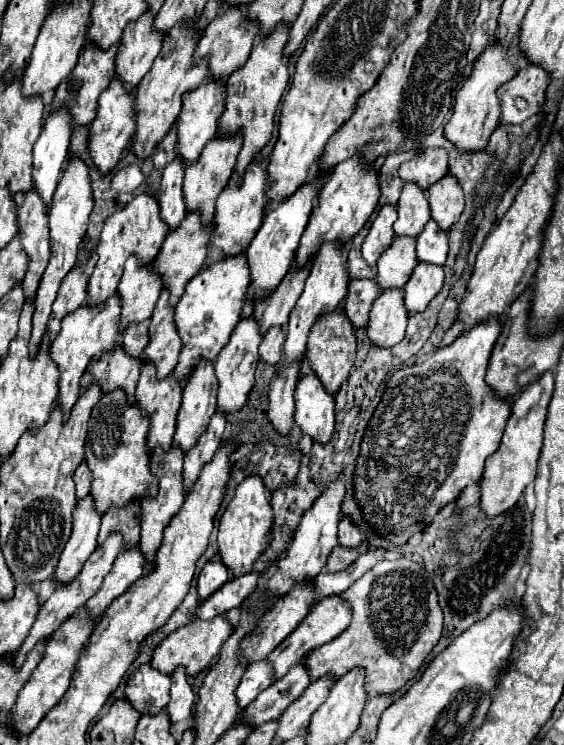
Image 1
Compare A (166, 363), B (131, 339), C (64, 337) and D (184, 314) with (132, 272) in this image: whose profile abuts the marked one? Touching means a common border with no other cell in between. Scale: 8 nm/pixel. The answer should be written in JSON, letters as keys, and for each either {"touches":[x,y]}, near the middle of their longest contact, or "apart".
{"A":{"touches":[155,304]},"B":{"touches":[131,324]},"C":{"touches":[119,319]},"D":"apart"}

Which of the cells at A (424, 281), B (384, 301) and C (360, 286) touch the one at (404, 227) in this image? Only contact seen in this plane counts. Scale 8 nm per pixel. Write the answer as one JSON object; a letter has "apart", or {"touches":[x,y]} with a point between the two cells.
{"A":"apart","B":"apart","C":"apart"}

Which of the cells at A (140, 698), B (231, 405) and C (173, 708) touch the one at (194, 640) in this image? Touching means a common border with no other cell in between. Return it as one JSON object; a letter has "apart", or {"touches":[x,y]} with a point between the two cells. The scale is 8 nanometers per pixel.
{"A":{"touches":[159,670]},"B":"apart","C":{"touches":[184,670]}}

